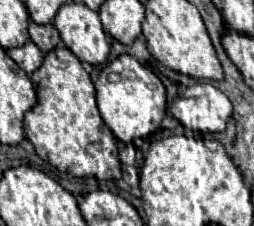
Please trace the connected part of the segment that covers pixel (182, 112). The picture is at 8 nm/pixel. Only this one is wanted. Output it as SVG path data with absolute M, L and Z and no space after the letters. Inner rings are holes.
M199 82L183 90L183 94L173 102L171 114L187 130L201 134L225 132L231 116L231 102L215 86Z

